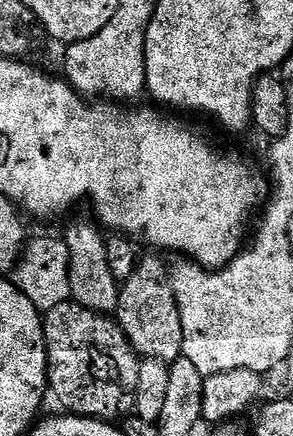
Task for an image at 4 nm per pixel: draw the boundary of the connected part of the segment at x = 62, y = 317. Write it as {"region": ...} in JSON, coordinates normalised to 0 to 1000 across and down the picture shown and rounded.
{"region":[[[235,686],[147,720],[150,784],[164,807],[164,881],[171,901],[222,929],[229,945],[276,956],[382,961],[406,938],[454,927],[471,883],[478,828],[416,750],[379,725],[324,718]]]}

